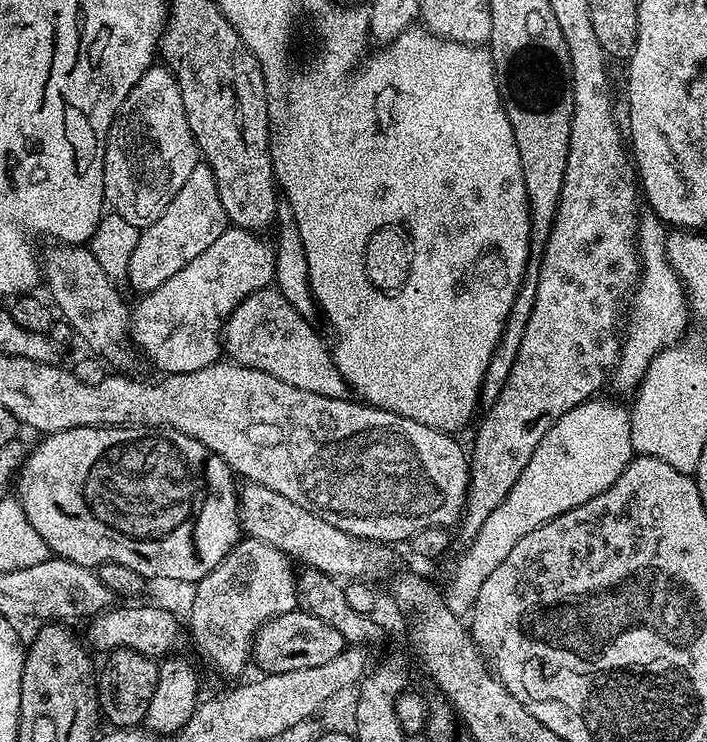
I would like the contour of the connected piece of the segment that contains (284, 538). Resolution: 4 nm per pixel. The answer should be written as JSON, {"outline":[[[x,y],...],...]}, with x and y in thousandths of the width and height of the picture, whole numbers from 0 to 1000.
{"outline":[[[347,651],[337,667],[339,705],[355,726],[376,730],[417,756],[427,755],[429,761],[487,784],[533,784],[542,779],[552,760],[552,749],[542,732],[489,720],[489,714],[467,709],[461,698],[450,698],[450,693],[427,687],[421,677],[410,677],[410,671],[399,671],[393,660],[382,660],[369,652]]]}

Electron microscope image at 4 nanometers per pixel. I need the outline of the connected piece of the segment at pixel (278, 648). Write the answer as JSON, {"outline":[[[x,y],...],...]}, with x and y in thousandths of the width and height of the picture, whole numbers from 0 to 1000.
{"outline":[[[420,822],[369,841],[356,868],[356,883],[369,907],[399,908],[410,903],[438,903],[438,898],[461,898],[461,892],[478,887],[488,872],[489,864],[478,849],[472,849],[472,844],[455,838],[455,833],[434,822]]]}

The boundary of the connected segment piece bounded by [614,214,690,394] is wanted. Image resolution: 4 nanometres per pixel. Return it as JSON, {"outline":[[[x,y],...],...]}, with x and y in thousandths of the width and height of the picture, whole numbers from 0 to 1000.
{"outline":[[[911,288],[902,296],[902,333],[905,336],[905,380],[891,404],[885,435],[880,442],[880,473],[868,507],[877,511],[888,531],[905,522],[905,511],[917,501],[919,488],[938,469],[948,469],[963,457],[973,442],[976,416],[973,395],[959,369],[948,358],[942,337],[942,303],[925,288]]]}

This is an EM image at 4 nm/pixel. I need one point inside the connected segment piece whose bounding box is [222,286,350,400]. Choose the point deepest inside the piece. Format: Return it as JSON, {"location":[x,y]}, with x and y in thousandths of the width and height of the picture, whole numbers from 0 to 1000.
{"location":[373,447]}

